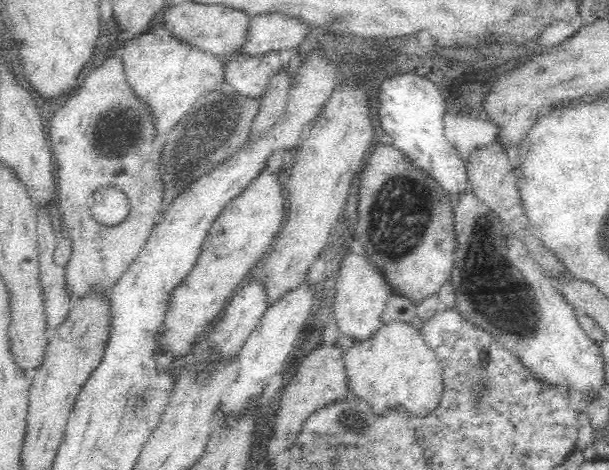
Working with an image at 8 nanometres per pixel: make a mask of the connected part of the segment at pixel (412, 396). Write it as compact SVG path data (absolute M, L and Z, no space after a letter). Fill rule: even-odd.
M391 322L383 325L371 340L355 343L342 356L350 397L367 404L375 417L385 416L397 407L405 408L411 416L427 416L433 412L443 394L443 369L435 352L431 352L421 334L411 324Z

